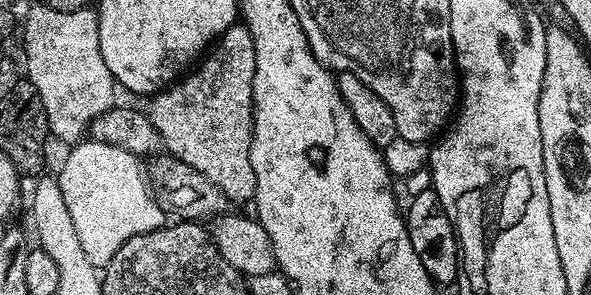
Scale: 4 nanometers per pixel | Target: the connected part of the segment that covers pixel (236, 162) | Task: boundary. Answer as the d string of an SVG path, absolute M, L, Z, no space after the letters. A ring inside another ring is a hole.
M236 22L226 28L210 45L202 60L203 65L196 72L188 71L166 90L154 93L149 107L151 122L163 139L164 149L181 162L193 166L197 174L205 174L213 186L227 195L228 201L235 203L236 200L239 204L254 201L251 111L257 54L246 24Z

